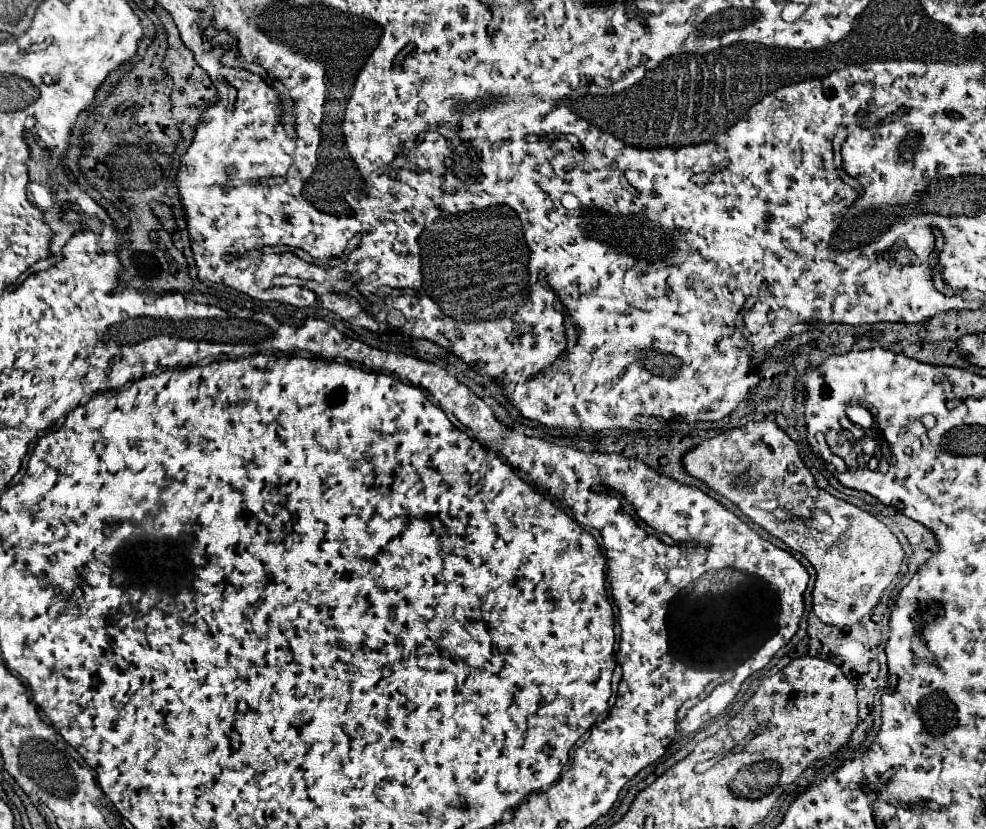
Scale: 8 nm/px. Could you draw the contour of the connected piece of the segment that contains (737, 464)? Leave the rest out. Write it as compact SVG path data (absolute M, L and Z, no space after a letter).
M775 421L747 423L745 427L729 429L729 431L721 433L721 435L717 435L717 437L705 439L701 445L697 445L695 449L691 449L691 451L683 457L683 465L685 465L685 469L687 469L693 477L701 479L701 481L707 483L713 491L717 491L719 495L727 497L727 499L729 499L731 503L735 503L735 505L737 505L737 507L739 507L739 509L741 509L741 511L743 511L743 513L745 513L753 523L761 525L767 533L771 533L773 537L781 539L781 541L783 541L785 545L789 545L793 551L801 553L801 555L803 555L803 557L805 557L805 559L815 567L817 579L815 579L815 587L813 587L813 613L815 613L823 623L827 623L827 625L835 625L835 627L851 627L851 625L859 623L861 617L867 615L867 613L869 613L869 611L879 603L881 593L883 593L883 591L887 589L887 585L897 577L897 573L899 573L899 569L901 569L901 563L903 563L903 549L901 549L897 537L895 537L895 535L893 535L893 533L891 533L891 531L889 531L881 521L867 513L867 511L855 507L853 503L847 503L847 501L837 499L837 497L829 495L829 493L823 491L823 489L817 489L811 471L805 467L803 459L799 457L799 451L797 451L795 441L793 441L785 431L781 431L781 429L777 427Z

